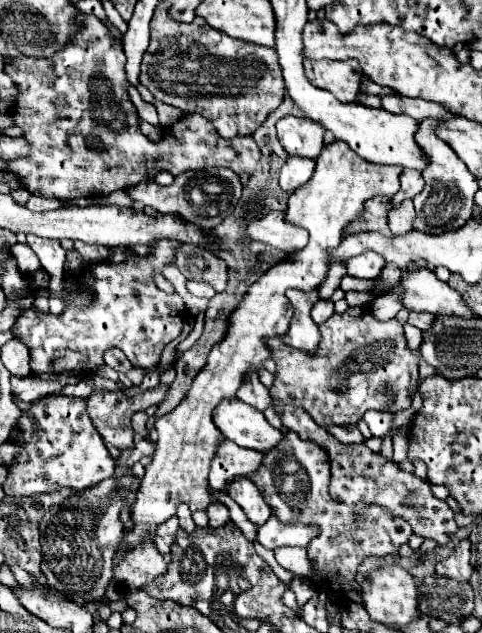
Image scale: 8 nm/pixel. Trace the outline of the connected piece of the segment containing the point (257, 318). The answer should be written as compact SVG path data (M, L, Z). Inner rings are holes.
M332 141L324 145L320 155L316 157L314 175L290 195L286 211L286 221L308 229L308 245L302 251L292 253L292 259L288 263L274 265L254 285L250 285L240 307L230 317L224 341L212 347L208 363L194 377L186 397L178 403L174 411L156 419L156 451L152 463L146 465L146 473L142 477L142 485L132 507L132 519L136 527L132 533L126 533L118 555L124 555L134 545L140 545L146 535L154 535L158 523L170 519L180 503L186 503L192 511L204 511L206 505L210 505L212 497L206 489L208 471L214 449L218 449L218 441L222 441L222 433L212 421L214 407L222 399L236 397L236 391L242 385L244 371L248 367L262 369L262 363L270 359L270 351L262 343L262 337L286 333L292 309L284 293L288 289L310 291L324 281L330 259L328 249L336 249L340 245L344 227L354 221L354 217L362 215L362 205L366 203L366 199L384 193L386 197L394 197L398 193L402 171L402 167L366 163L352 149L348 149L344 141Z

